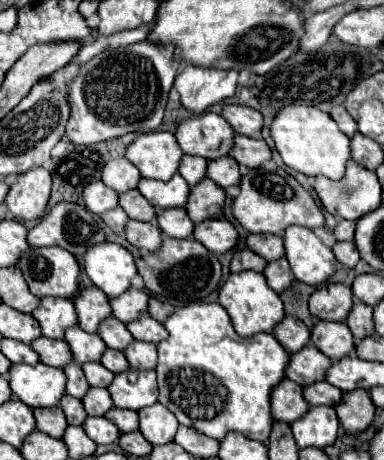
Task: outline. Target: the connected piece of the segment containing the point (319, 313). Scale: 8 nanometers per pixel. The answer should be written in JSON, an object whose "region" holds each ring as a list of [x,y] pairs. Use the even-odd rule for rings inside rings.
{"region":[[[328,284],[310,296],[310,314],[320,320],[346,322],[352,310],[352,290],[344,284]]]}

